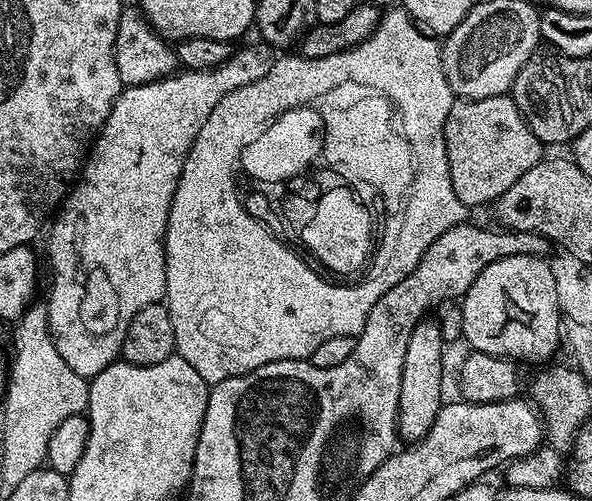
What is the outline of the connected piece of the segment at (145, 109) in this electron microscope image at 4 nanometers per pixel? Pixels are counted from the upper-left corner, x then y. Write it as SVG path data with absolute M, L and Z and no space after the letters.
M265 42L250 44L247 48L231 51L231 54L224 63L215 68L205 68L204 70L178 70L173 76L165 76L154 82L141 84L140 86L123 87L122 93L114 100L112 110L108 118L102 123L100 135L91 143L88 155L80 169L80 175L76 183L71 187L67 197L60 205L60 211L53 217L50 228L50 241L46 248L50 251L50 272L54 275L54 285L50 288L50 301L46 304L45 327L54 340L56 350L60 350L60 358L76 370L76 374L87 378L93 378L100 374L109 364L115 363L119 359L122 343L128 334L128 326L144 306L152 306L159 303L166 295L166 227L168 227L168 214L172 210L172 198L176 194L176 186L180 182L180 174L184 170L184 162L192 150L192 142L196 134L200 134L200 126L212 114L216 102L224 98L226 91L240 86L248 86L251 82L257 82L259 78L264 78L268 70L272 70L276 59L276 52L271 45Z

